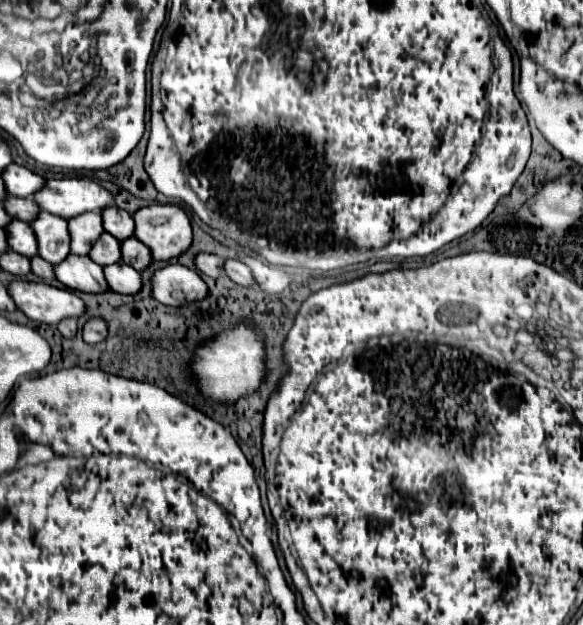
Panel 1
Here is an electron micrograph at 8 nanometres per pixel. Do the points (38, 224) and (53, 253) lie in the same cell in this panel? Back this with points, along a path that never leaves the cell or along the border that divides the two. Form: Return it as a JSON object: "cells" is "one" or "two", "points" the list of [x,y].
{"cells":"one","points":[[47,253]]}

